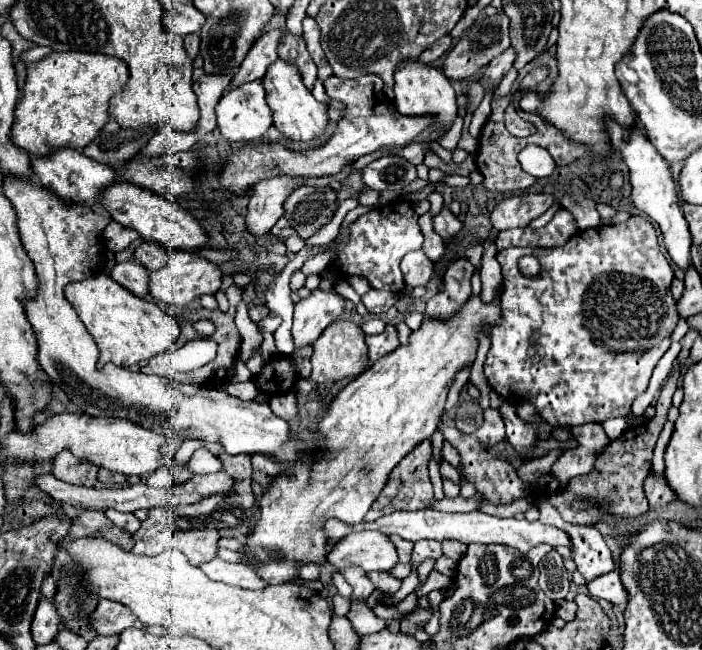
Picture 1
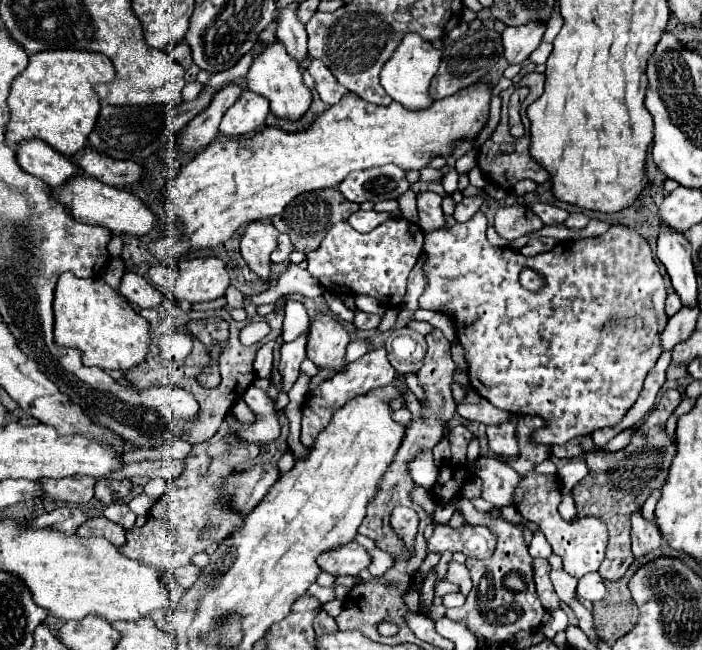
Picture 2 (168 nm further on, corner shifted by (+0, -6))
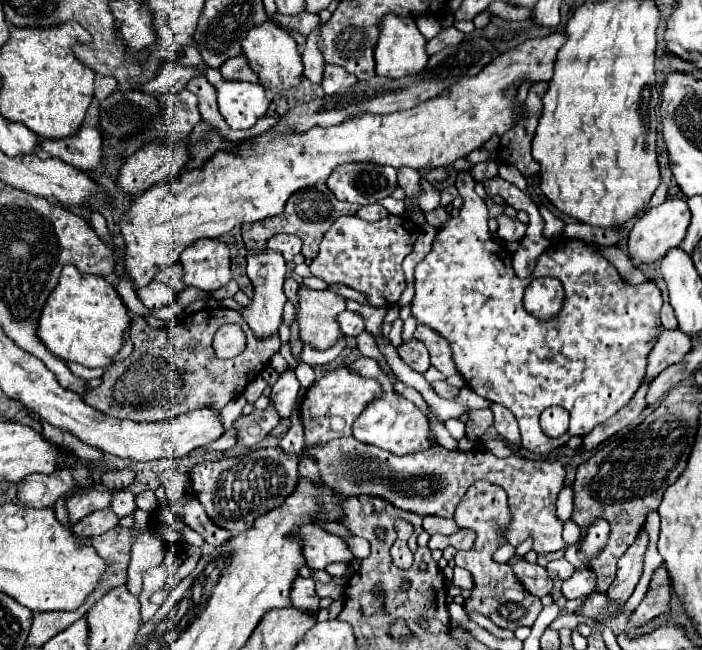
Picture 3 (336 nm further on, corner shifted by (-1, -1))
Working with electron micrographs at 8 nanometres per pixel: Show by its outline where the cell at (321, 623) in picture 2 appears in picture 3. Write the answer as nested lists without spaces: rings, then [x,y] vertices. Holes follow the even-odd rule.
[[[304,577],[296,579],[296,585],[292,585],[292,605],[312,615],[318,613],[320,597],[314,591],[314,579],[304,579]]]

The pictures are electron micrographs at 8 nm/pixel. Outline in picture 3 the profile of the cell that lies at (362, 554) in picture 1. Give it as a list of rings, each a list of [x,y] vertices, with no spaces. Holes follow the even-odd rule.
[[[304,529],[304,557],[310,569],[326,569],[332,563],[352,563],[354,553],[348,543],[324,529]]]

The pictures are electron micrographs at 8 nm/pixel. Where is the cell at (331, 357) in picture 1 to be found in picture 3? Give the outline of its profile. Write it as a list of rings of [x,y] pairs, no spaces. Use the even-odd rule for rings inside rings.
[[[300,287],[300,339],[314,349],[330,349],[342,337],[336,315],[346,309],[346,303],[334,291],[314,291]]]

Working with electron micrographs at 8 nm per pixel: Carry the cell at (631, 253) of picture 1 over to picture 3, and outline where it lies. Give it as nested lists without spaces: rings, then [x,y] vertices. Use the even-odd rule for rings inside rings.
[[[460,171],[458,177],[456,177],[456,187],[464,199],[464,207],[460,209],[460,215],[458,217],[452,217],[450,221],[446,221],[442,225],[442,229],[438,229],[434,241],[432,241],[432,251],[424,257],[424,261],[420,261],[416,265],[416,295],[412,299],[412,315],[418,319],[420,325],[430,325],[432,329],[436,329],[442,337],[446,337],[450,341],[450,347],[452,347],[452,357],[454,357],[454,363],[458,367],[458,371],[462,373],[466,385],[476,391],[480,397],[492,401],[492,403],[500,403],[504,407],[508,407],[516,419],[518,419],[518,425],[520,425],[520,433],[522,433],[522,447],[530,453],[536,453],[536,455],[548,455],[552,449],[558,449],[560,445],[564,445],[570,437],[574,435],[580,435],[584,437],[586,433],[590,433],[596,425],[608,421],[614,413],[618,413],[624,405],[628,405],[628,401],[634,397],[636,389],[640,387],[640,383],[644,381],[646,377],[646,367],[648,367],[648,353],[652,351],[658,335],[662,333],[662,323],[660,323],[660,307],[662,307],[662,293],[656,285],[656,281],[648,279],[640,285],[630,285],[626,281],[622,281],[622,277],[618,275],[616,267],[600,253],[600,245],[598,243],[586,243],[586,241],[578,241],[578,239],[566,239],[562,237],[560,241],[552,243],[536,261],[536,269],[532,273],[532,277],[528,279],[520,279],[514,269],[512,269],[512,257],[510,253],[498,245],[492,237],[490,237],[490,231],[488,231],[488,205],[484,203],[482,197],[476,195],[474,191],[474,179],[470,175],[470,171]],[[536,277],[556,277],[560,279],[562,287],[564,287],[564,303],[562,303],[562,309],[556,317],[550,317],[550,319],[536,319],[532,313],[526,311],[524,303],[522,303],[522,297],[524,297],[524,291],[528,287],[528,283]],[[552,405],[560,405],[564,409],[568,409],[570,413],[570,427],[568,427],[568,433],[564,433],[562,437],[558,439],[552,439],[548,435],[542,433],[540,425],[538,425],[538,417],[540,413],[546,409],[546,407],[552,407]]]

